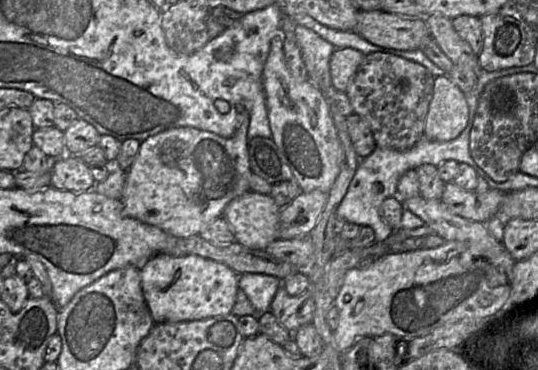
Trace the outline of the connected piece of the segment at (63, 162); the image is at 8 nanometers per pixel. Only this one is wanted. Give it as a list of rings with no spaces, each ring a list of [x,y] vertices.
[[[66,154],[53,160],[51,187],[83,192],[93,189],[95,184],[88,165],[80,157]]]

